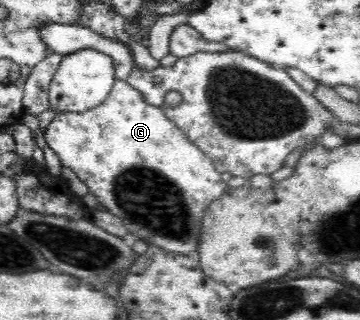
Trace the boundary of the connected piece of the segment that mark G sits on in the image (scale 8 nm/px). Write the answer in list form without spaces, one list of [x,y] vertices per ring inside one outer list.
[[[116,80],[110,95],[100,105],[82,113],[72,113],[68,111],[57,113],[50,125],[48,125],[44,137],[47,147],[55,151],[61,161],[61,165],[70,167],[70,169],[86,183],[88,191],[96,196],[98,203],[104,205],[107,211],[122,220],[124,227],[129,233],[136,234],[139,239],[145,240],[148,245],[156,245],[170,253],[182,254],[186,260],[194,259],[199,244],[203,213],[208,207],[208,204],[211,201],[217,200],[220,196],[223,196],[223,193],[230,188],[230,186],[228,182],[222,181],[222,178],[220,178],[221,172],[214,167],[212,160],[206,157],[206,154],[193,141],[190,141],[173,121],[170,121],[170,119],[166,117],[164,108],[150,105],[150,103],[144,101],[142,93],[130,86],[127,81]]]

